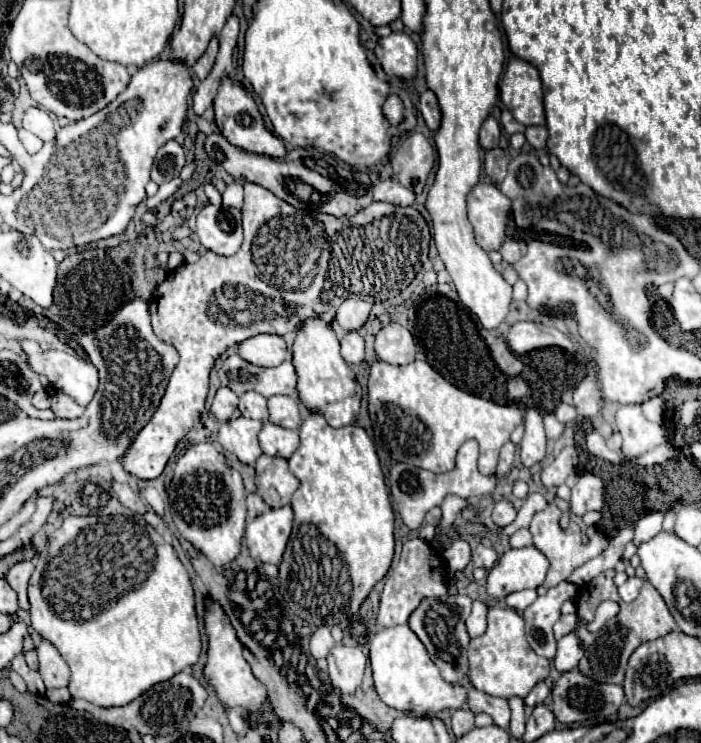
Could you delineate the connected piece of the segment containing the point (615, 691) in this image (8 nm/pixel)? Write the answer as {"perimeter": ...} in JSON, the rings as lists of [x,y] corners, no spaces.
{"perimeter":[[[577,668],[559,676],[553,686],[553,714],[561,724],[575,724],[575,722],[599,722],[611,720],[617,716],[619,706],[625,702],[623,688],[617,684],[599,684],[587,676],[583,676]]]}

